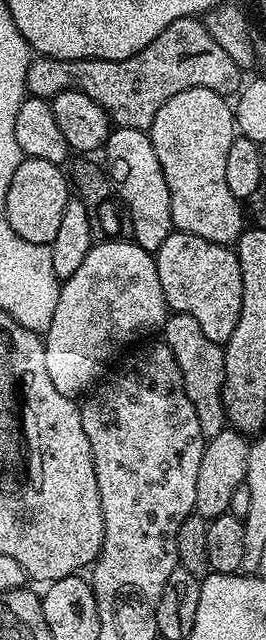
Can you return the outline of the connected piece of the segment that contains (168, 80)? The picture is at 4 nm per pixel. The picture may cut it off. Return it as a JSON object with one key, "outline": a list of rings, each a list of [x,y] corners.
{"outline":[[[182,17],[177,19],[149,47],[137,51],[129,59],[120,61],[106,61],[105,59],[53,59],[52,57],[36,56],[32,60],[29,71],[27,72],[27,92],[33,97],[56,97],[61,91],[66,89],[76,89],[89,99],[93,99],[100,105],[107,114],[110,115],[112,122],[121,129],[141,129],[150,130],[153,119],[157,119],[157,111],[173,99],[173,95],[178,95],[181,91],[189,91],[189,87],[205,87],[224,95],[238,94],[241,88],[241,70],[233,59],[229,59],[229,54],[221,48],[221,43],[209,35],[209,31],[204,27],[202,20],[194,17]]]}

